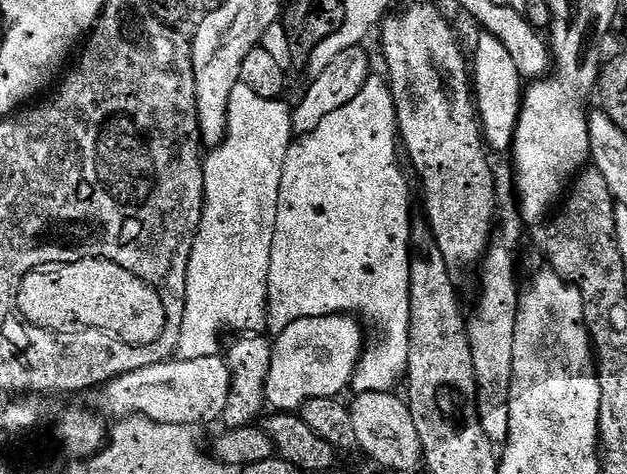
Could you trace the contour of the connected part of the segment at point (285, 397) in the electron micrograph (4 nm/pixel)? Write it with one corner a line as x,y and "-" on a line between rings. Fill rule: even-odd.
351,314
300,318
272,339
271,372
267,372
265,401
274,411
297,412
312,398
337,398
350,389
353,374
367,345
362,323

